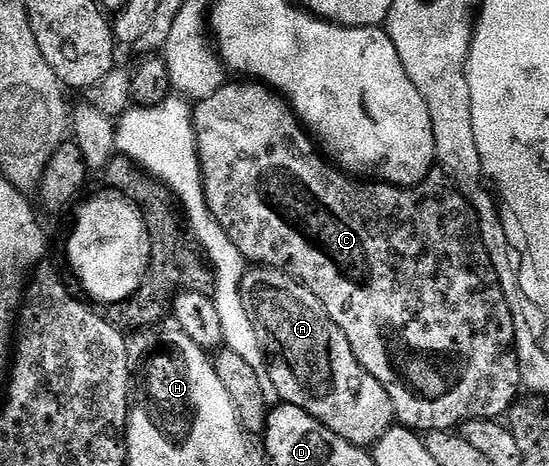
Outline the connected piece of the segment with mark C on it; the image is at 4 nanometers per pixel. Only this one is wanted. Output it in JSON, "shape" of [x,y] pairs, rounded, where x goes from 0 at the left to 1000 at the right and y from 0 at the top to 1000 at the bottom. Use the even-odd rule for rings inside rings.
{"shape":[[[472,174],[437,176],[444,178],[410,176],[397,200],[362,215],[353,230],[353,262],[379,444],[408,487],[408,498],[426,517],[426,526],[434,526],[446,558],[466,569],[503,573],[534,590],[581,637],[605,687],[619,700],[623,715],[630,715],[630,732],[638,732],[652,775],[699,828],[703,843],[710,843],[723,901],[734,914],[760,929],[820,925],[860,899],[909,901],[923,893],[942,863],[940,845],[949,845],[951,839],[947,777],[940,755],[940,676],[918,635],[922,618],[900,562],[898,541],[874,496],[874,464],[867,459],[852,421],[814,382],[781,380],[760,401],[718,401],[712,393],[658,388],[639,373],[621,371],[596,339],[590,343],[576,326],[577,309],[570,292],[557,279],[546,249],[519,206]]]}

